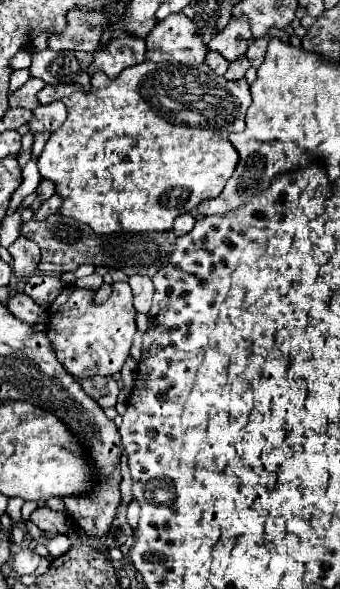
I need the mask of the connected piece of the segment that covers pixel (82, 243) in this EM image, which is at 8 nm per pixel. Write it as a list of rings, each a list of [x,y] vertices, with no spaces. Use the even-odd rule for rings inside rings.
[[[61,213],[49,215],[43,221],[23,221],[21,235],[31,239],[41,249],[39,271],[59,275],[65,271],[75,271],[83,263],[91,265],[107,265],[121,269],[125,275],[147,275],[153,277],[161,267],[167,265],[173,249],[175,249],[175,235],[173,231],[161,233],[111,233],[111,235],[97,235],[89,225],[63,217]]]

